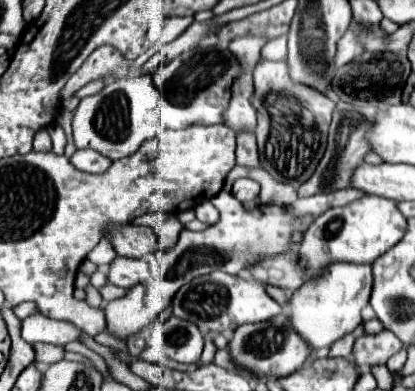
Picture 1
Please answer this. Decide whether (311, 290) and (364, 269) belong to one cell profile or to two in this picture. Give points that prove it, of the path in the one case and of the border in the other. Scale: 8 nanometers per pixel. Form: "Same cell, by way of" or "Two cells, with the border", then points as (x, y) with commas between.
Same cell, by way of (337, 279)

